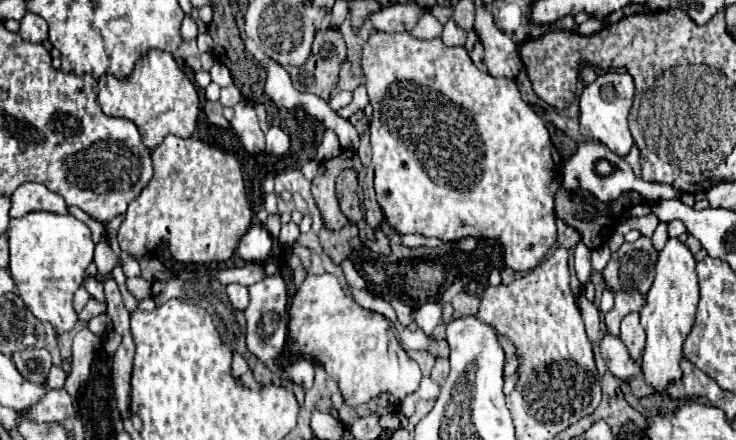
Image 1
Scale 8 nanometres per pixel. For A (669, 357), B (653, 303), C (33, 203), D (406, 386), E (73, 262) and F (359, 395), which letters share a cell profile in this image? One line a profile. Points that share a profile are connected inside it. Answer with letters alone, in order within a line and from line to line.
A B
C
D F
E

